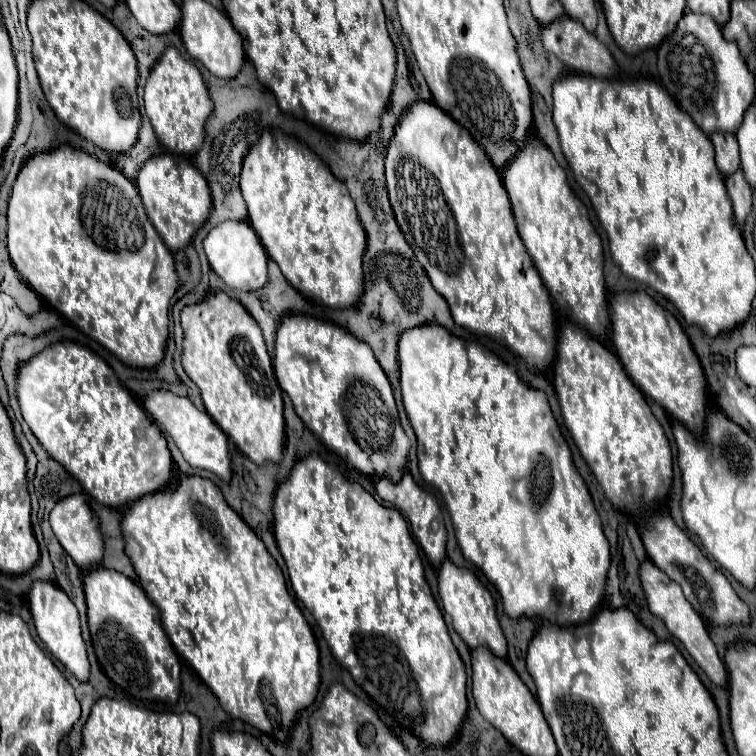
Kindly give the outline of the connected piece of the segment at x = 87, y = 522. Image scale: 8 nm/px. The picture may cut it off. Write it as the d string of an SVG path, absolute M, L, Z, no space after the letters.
M68 495L62 501L58 501L56 507L50 511L50 527L52 527L54 535L58 537L60 545L64 547L64 551L76 561L76 565L80 569L94 567L102 561L102 553L104 553L102 533L100 533L98 521L96 521L94 513L90 511L84 495Z

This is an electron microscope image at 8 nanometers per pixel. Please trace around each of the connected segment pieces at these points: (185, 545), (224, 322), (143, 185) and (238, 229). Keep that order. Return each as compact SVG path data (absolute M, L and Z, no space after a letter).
M186 475L176 487L168 487L164 491L148 493L148 495L140 497L140 501L134 501L132 507L122 517L122 535L124 535L124 543L126 543L124 551L126 551L128 559L132 561L134 569L136 569L136 575L140 579L138 583L144 589L146 597L158 607L158 611L162 615L162 627L164 627L166 635L170 637L176 653L196 669L196 673L212 689L212 693L218 697L220 705L232 717L242 719L244 723L250 723L252 727L260 729L262 733L274 737L276 741L284 741L288 737L288 731L292 727L292 721L294 721L296 713L306 709L306 707L310 707L314 703L314 697L316 697L316 691L318 691L318 683L320 683L320 651L318 651L318 645L316 645L316 639L312 635L312 629L310 629L308 621L304 619L304 615L298 609L296 601L288 593L286 579L284 579L278 563L268 553L264 543L244 523L244 519L226 503L222 491L210 479L196 477L196 475L194 477Z
M210 291L200 303L186 305L180 313L184 329L182 365L186 375L198 385L204 407L214 423L230 437L236 447L248 455L256 465L266 461L280 463L284 449L284 415L282 415L282 391L272 371L272 359L266 351L260 325L252 321L240 301L228 297L224 291Z
M154 155L138 171L136 187L140 191L144 209L154 229L170 251L180 251L190 245L194 233L208 219L212 199L204 175L182 155Z
M224 221L216 225L204 239L204 251L208 255L210 267L224 279L230 289L254 291L264 287L268 281L268 255L262 247L258 235L246 221Z

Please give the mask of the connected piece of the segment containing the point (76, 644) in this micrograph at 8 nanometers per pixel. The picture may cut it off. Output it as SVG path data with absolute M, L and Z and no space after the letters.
M34 581L28 593L28 603L30 611L34 617L34 625L38 631L38 637L46 645L46 649L70 671L74 673L80 681L88 679L88 657L86 657L86 645L80 635L80 619L74 603L64 595L64 591L50 581Z

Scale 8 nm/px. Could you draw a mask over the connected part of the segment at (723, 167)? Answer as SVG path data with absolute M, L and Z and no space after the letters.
M712 133L710 135L714 147L716 147L716 165L722 175L732 175L740 167L740 155L736 145L734 133Z

